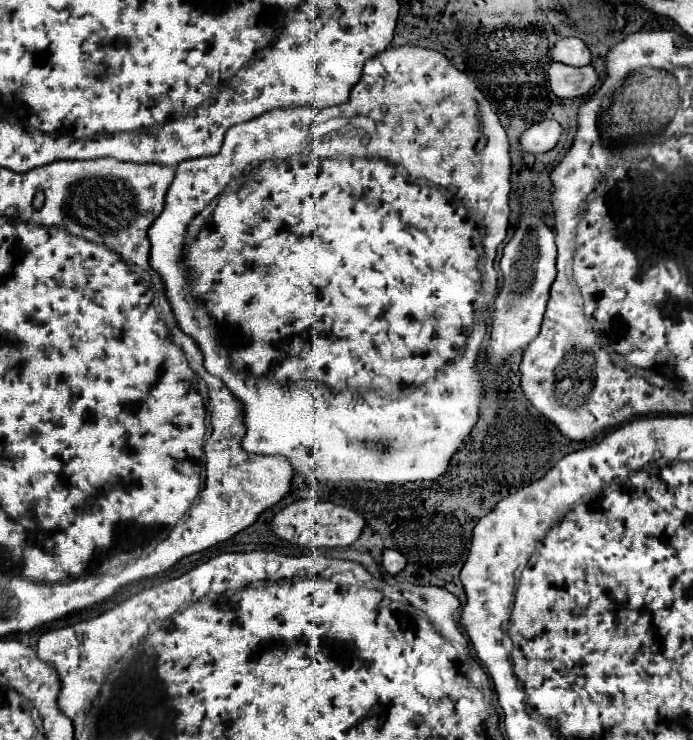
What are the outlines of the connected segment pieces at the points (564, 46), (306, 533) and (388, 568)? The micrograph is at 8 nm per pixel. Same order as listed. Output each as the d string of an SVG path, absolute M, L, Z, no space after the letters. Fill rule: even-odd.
M568 37L568 39L560 39L554 49L552 49L552 59L564 65L572 65L572 67L582 67L590 63L590 51L584 45L584 41L576 39L576 37Z
M318 499L294 501L292 505L286 505L284 509L280 509L270 521L270 529L282 541L288 541L294 545L316 547L316 549L348 547L360 537L362 527L364 527L364 519L358 513L354 513L352 509L334 505L330 501L318 501Z
M384 549L382 551L382 569L390 575L398 575L406 565L406 559L396 549Z

